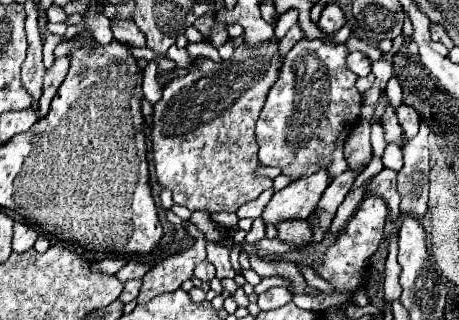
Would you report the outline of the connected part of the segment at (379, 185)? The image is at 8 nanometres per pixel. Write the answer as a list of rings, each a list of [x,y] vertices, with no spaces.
[[[383,168],[379,174],[373,176],[371,184],[367,186],[367,194],[381,196],[385,202],[391,202],[391,220],[399,218],[399,194],[397,194],[397,172]]]

